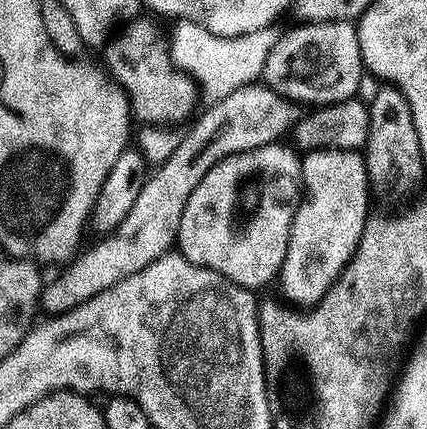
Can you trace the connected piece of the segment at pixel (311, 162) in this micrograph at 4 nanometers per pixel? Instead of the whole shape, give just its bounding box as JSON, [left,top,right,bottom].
[279,150,369,307]

